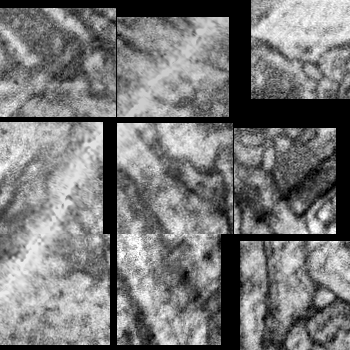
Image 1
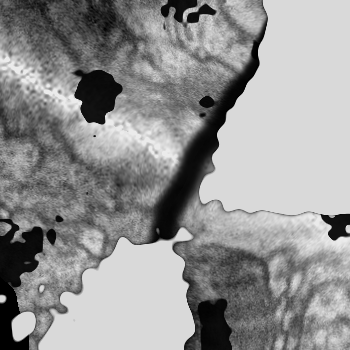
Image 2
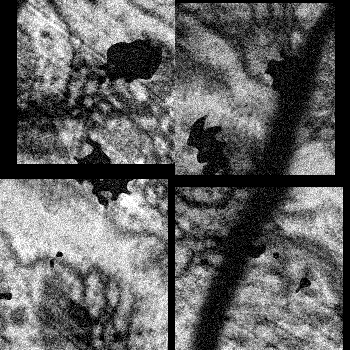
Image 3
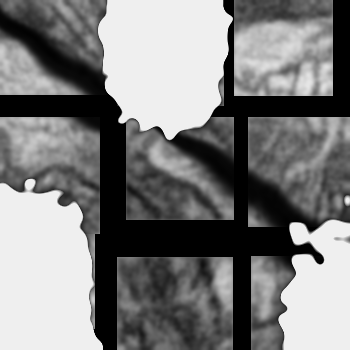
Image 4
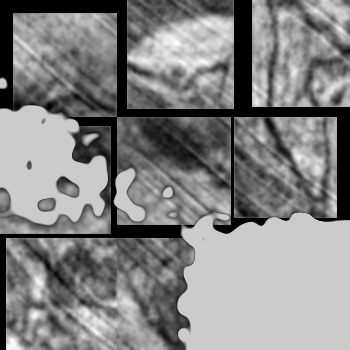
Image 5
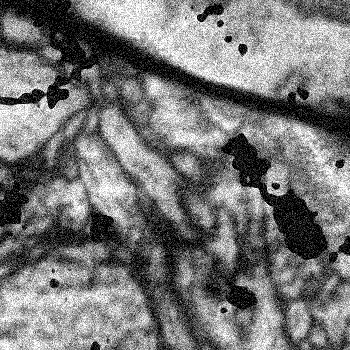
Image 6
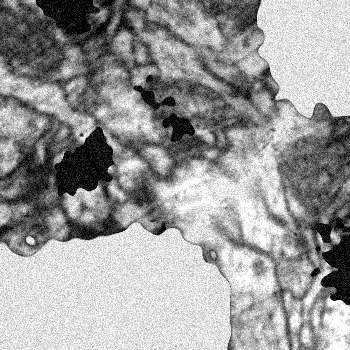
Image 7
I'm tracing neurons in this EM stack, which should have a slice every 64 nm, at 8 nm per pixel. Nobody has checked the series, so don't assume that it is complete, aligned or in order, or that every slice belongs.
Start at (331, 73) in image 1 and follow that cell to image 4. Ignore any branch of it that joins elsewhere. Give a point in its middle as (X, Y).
(282, 82)

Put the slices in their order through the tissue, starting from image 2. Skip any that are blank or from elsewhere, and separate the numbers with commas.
2, 3, 7, 6, 1, 5, 4

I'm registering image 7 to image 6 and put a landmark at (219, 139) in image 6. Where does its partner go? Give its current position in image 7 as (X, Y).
(197, 143)

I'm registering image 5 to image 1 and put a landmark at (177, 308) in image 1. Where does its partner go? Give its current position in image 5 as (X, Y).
(282, 193)

